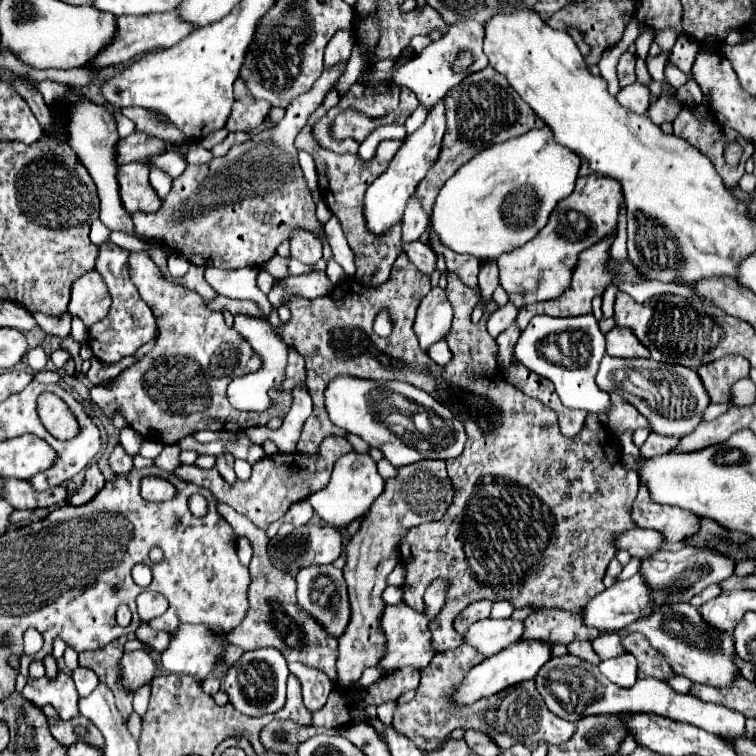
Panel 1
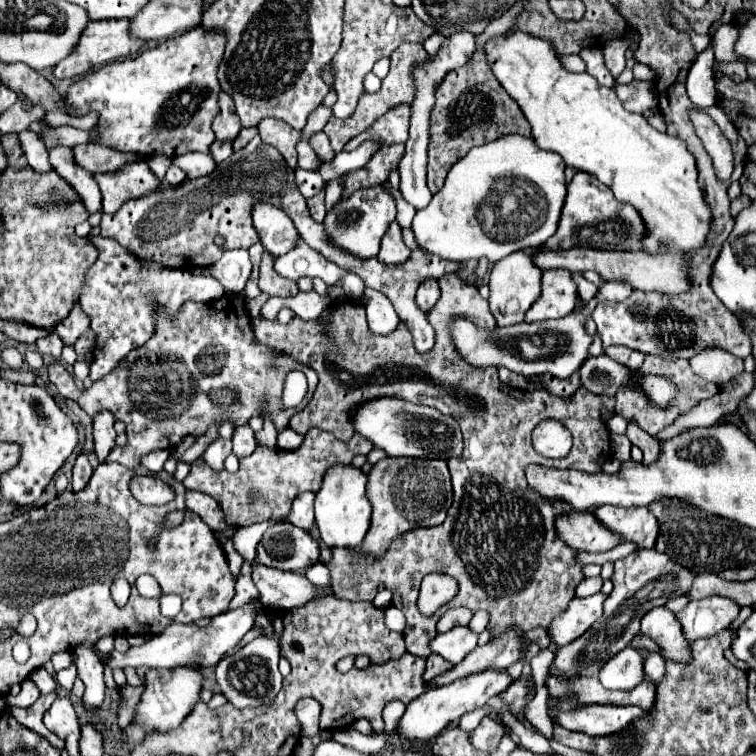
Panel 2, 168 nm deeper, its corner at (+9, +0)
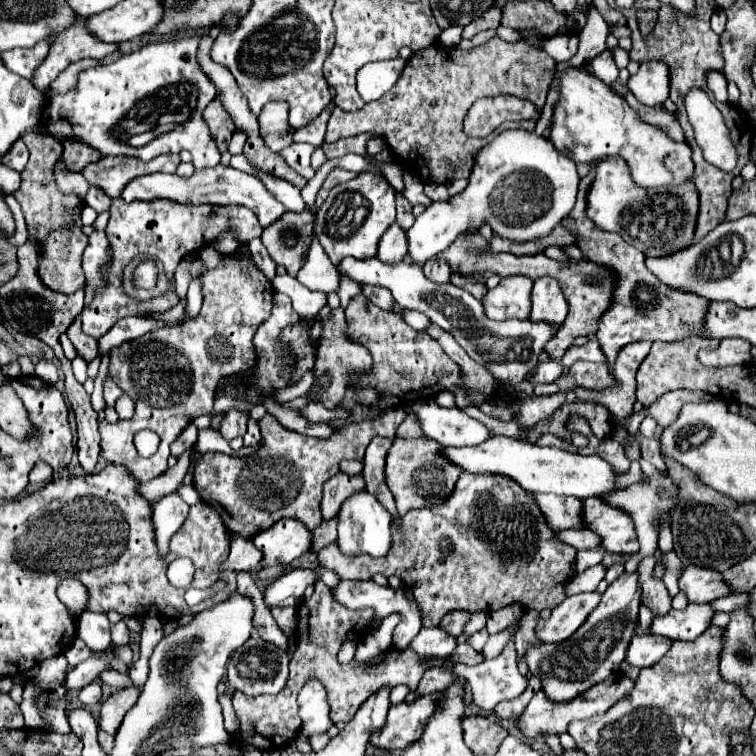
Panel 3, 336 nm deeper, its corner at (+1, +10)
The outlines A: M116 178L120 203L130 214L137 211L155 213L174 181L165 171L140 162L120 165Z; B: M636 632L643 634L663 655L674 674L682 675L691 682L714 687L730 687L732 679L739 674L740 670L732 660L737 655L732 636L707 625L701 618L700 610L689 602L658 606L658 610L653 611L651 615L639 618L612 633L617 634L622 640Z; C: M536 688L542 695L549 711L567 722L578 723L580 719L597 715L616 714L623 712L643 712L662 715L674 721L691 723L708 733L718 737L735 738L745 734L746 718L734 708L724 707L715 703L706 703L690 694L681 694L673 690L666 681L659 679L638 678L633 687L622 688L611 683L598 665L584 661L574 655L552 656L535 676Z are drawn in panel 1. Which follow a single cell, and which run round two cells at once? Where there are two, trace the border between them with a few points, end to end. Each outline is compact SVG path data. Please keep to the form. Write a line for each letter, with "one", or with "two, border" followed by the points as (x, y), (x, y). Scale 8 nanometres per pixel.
A: two, border (150, 168), (150, 185), (162, 199)
B: one
C: one

